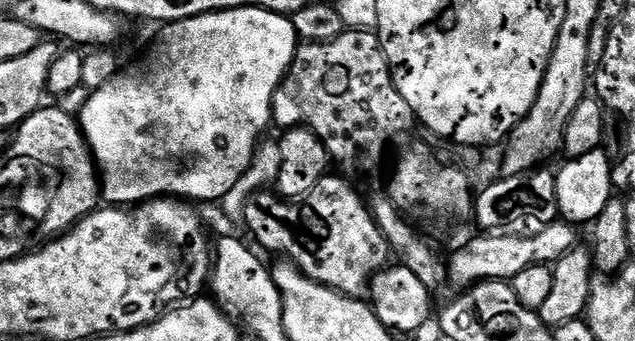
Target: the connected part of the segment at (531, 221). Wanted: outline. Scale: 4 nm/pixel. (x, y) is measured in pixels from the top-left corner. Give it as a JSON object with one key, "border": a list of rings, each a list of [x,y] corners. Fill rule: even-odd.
{"border":[[[542,166],[518,176],[497,178],[475,196],[475,224],[481,230],[537,230],[558,219],[557,177]]]}

